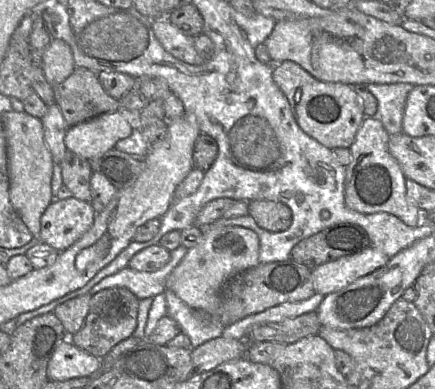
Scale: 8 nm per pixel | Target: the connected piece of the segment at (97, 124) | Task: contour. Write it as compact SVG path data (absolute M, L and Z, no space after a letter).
M123 111L102 114L91 120L68 127L65 135L65 145L68 151L91 160L114 148L119 140L129 137L134 127L136 126L133 117Z

